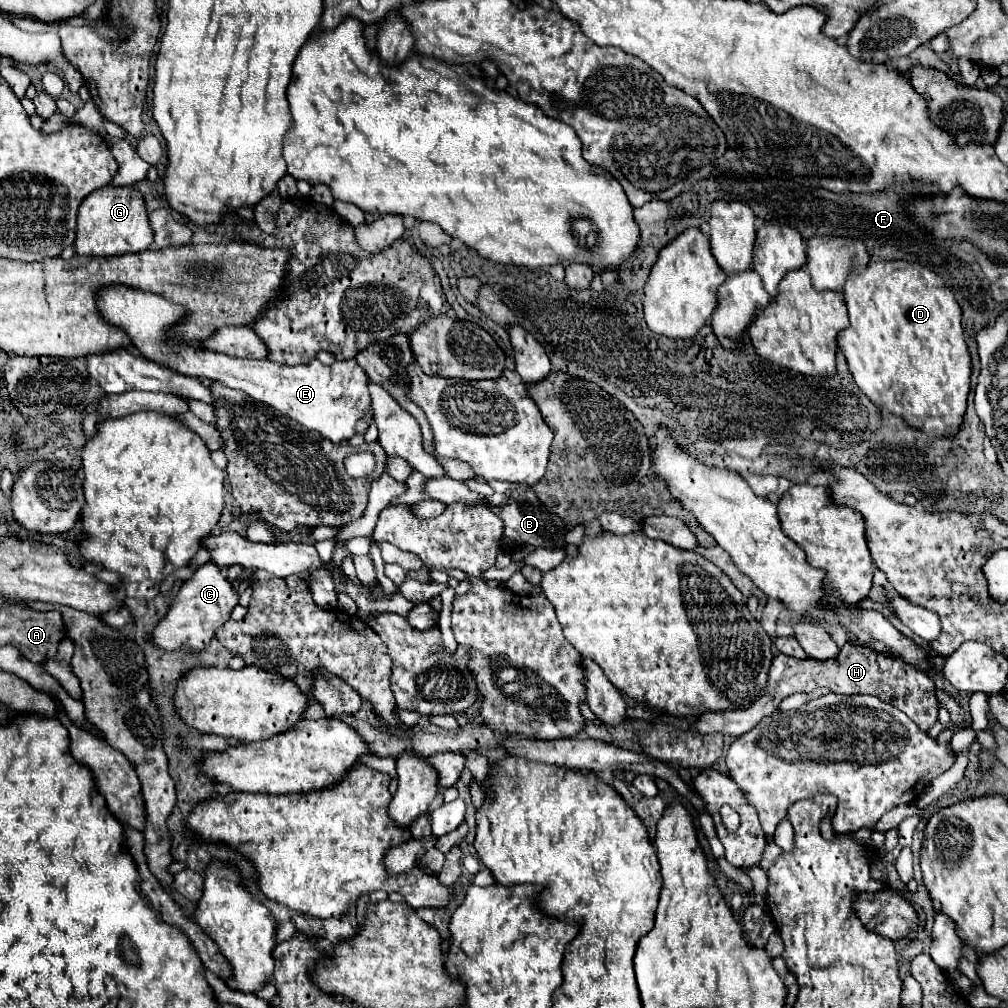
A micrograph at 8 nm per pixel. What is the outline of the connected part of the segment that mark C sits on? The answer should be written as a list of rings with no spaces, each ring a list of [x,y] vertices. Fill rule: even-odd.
[[[208,561],[188,581],[184,581],[168,615],[160,619],[160,623],[152,631],[152,643],[168,651],[178,649],[180,645],[202,649],[212,641],[216,629],[230,619],[230,613],[236,605],[238,605],[238,593],[232,589],[230,581],[222,575],[220,567]]]

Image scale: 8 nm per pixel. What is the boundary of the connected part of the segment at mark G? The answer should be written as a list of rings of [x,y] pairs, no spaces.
[[[106,185],[92,191],[78,211],[78,233],[74,249],[80,255],[112,257],[122,253],[140,253],[152,243],[152,227],[148,221],[144,195],[136,187],[112,187]]]

